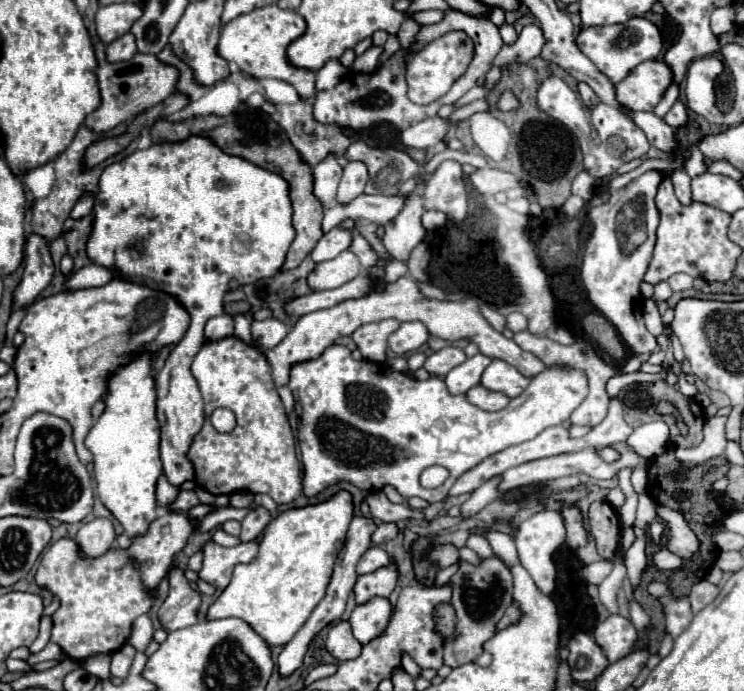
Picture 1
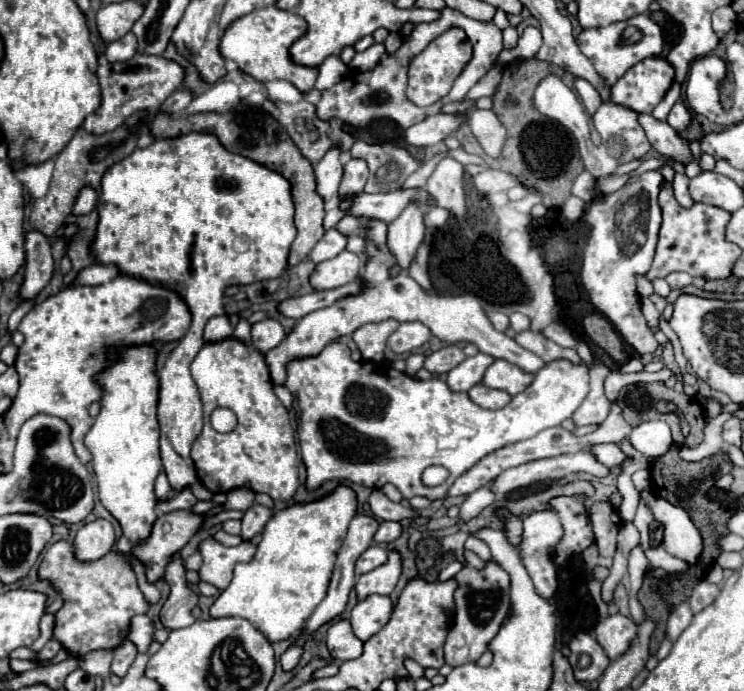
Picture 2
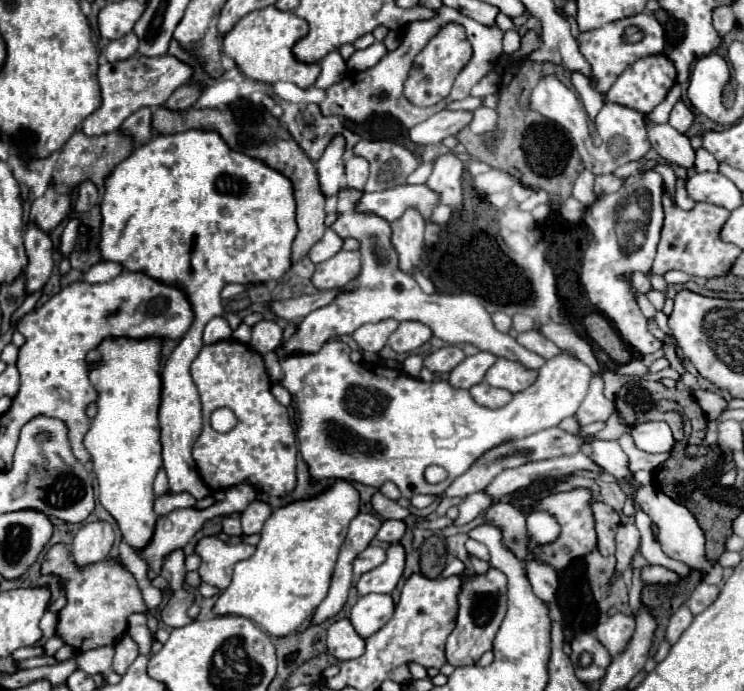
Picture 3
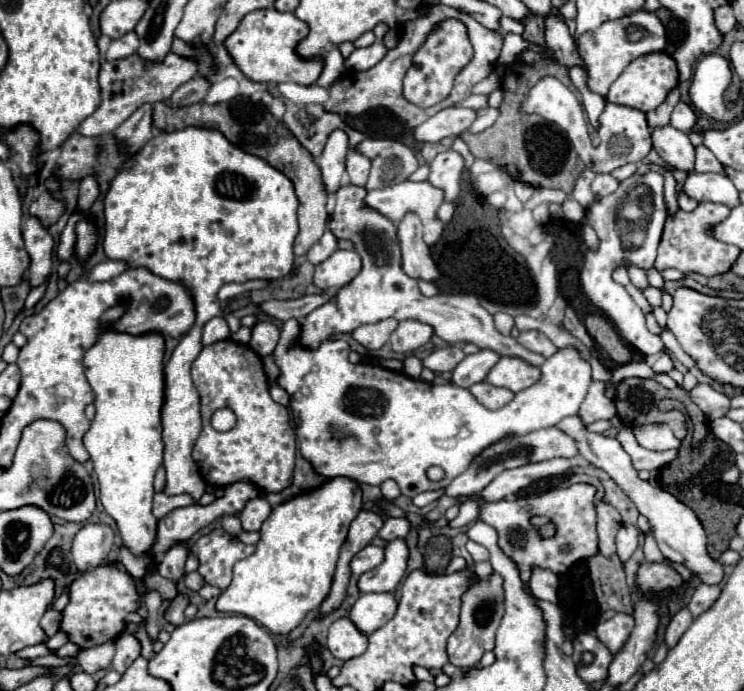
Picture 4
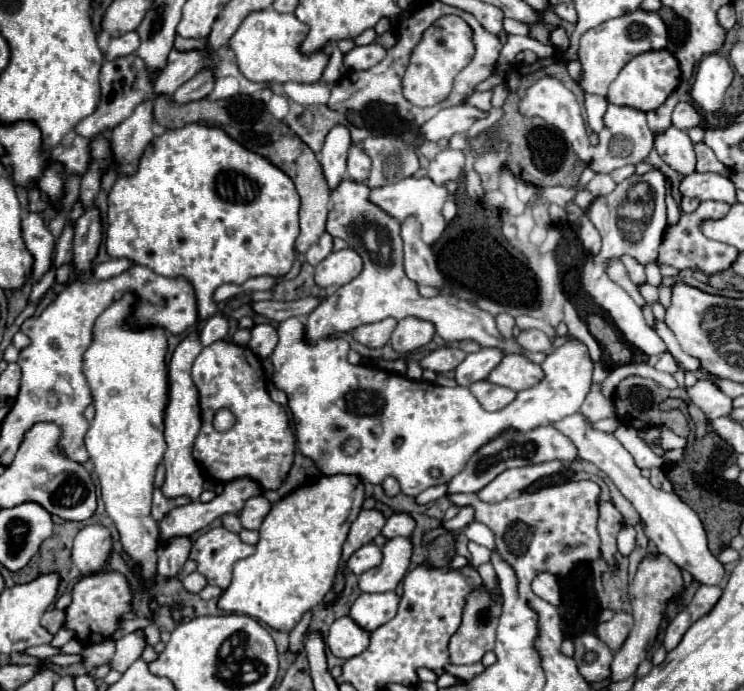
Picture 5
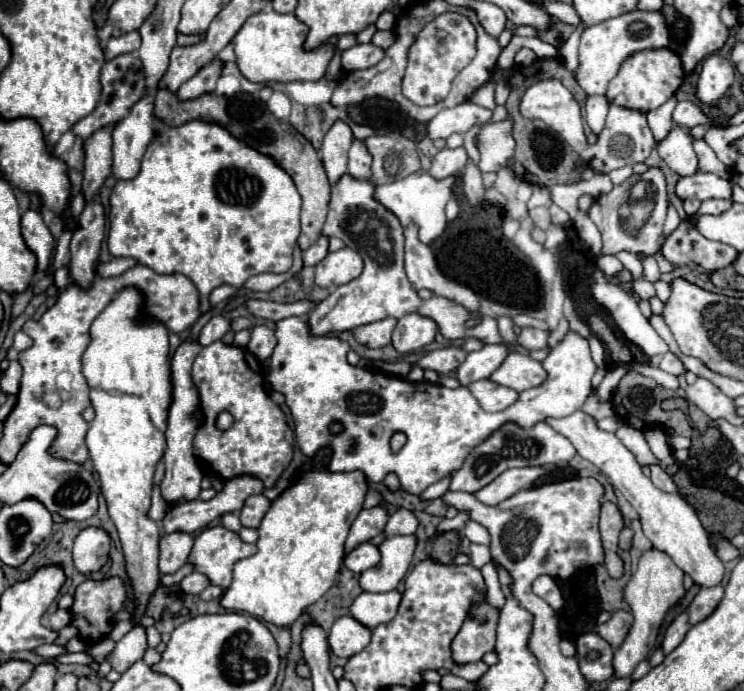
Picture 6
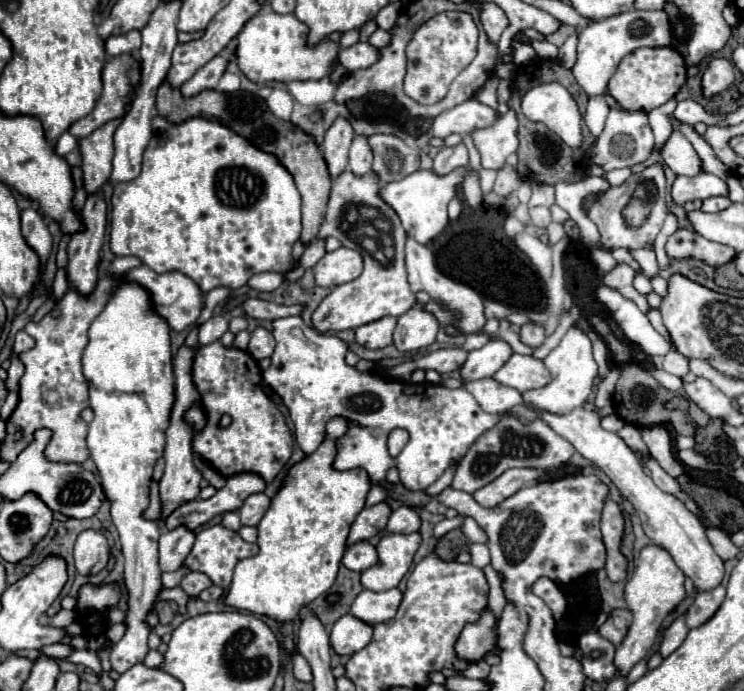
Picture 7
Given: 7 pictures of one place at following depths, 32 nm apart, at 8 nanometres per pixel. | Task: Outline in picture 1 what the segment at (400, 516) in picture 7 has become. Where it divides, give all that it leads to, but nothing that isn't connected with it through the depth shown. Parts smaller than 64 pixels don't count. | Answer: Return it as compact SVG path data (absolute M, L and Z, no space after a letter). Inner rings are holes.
M380 524L378 528L376 528L376 532L372 534L372 544L384 544L384 542L388 542L388 540L392 540L394 536L398 534L398 528L396 528L396 524Z

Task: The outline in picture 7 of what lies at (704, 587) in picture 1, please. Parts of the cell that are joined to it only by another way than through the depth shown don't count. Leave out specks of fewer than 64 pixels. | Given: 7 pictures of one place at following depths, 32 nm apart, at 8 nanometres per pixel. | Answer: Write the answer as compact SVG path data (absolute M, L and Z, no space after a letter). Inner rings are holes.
M716 586L712 590L698 592L698 596L694 598L692 606L686 612L688 628L696 628L698 624L704 624L710 616L714 616L714 612L720 608L724 596L726 596L724 586Z

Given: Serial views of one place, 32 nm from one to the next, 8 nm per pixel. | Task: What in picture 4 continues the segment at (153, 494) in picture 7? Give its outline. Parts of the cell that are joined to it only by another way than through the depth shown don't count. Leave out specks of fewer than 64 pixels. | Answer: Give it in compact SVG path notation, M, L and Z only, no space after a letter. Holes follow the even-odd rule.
M158 492L158 494L154 496L154 508L152 508L152 512L154 512L156 518L162 518L162 516L166 516L168 512L172 512L174 508L190 506L190 504L194 504L194 502L196 502L196 500L194 500L190 494L168 496L168 494L164 494L164 492Z

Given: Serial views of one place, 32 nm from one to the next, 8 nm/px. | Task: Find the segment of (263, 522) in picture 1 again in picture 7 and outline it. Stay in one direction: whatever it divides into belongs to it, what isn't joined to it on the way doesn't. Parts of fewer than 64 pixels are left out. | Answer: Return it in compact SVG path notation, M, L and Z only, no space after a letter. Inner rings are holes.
M252 494L244 500L244 506L238 510L244 526L258 526L262 516L270 506L270 498L266 494Z

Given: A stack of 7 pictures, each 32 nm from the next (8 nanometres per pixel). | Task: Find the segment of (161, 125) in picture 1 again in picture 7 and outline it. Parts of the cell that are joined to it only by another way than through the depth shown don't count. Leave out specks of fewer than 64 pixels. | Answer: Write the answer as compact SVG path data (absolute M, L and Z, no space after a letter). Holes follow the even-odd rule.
M162 82L156 94L156 110L162 118L166 118L170 124L180 124L188 118L208 118L218 120L224 126L230 126L236 134L244 136L250 144L254 144L258 150L274 154L278 162L292 174L300 194L302 194L302 236L300 240L308 246L316 240L320 224L324 220L328 194L330 194L330 176L326 172L326 162L320 156L320 148L306 136L302 130L294 128L290 122L284 122L276 118L264 100L254 98L250 92L234 92L234 94L222 94L214 90L204 90L198 96L184 98L180 90L170 88L170 84Z

